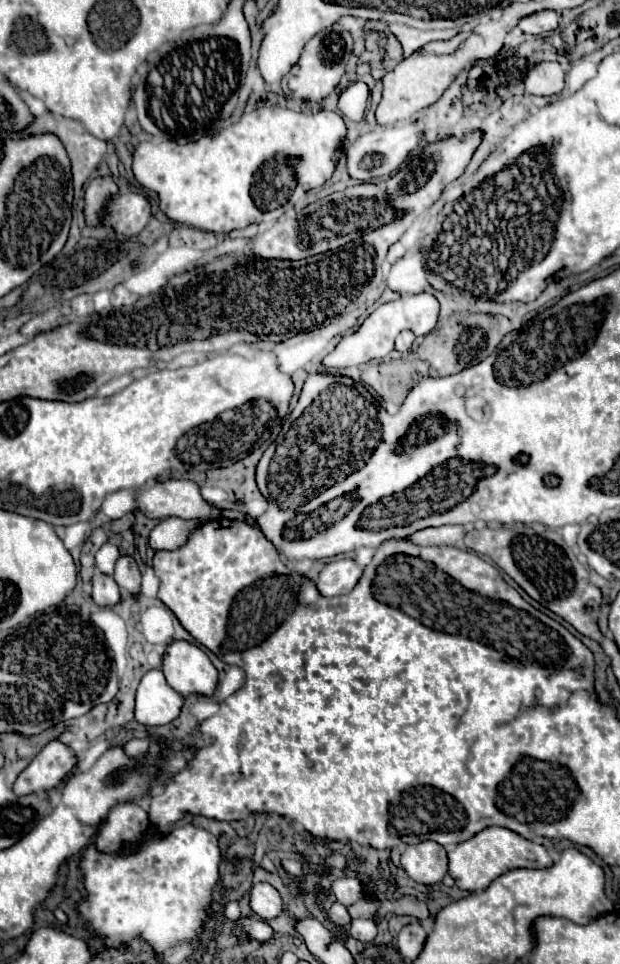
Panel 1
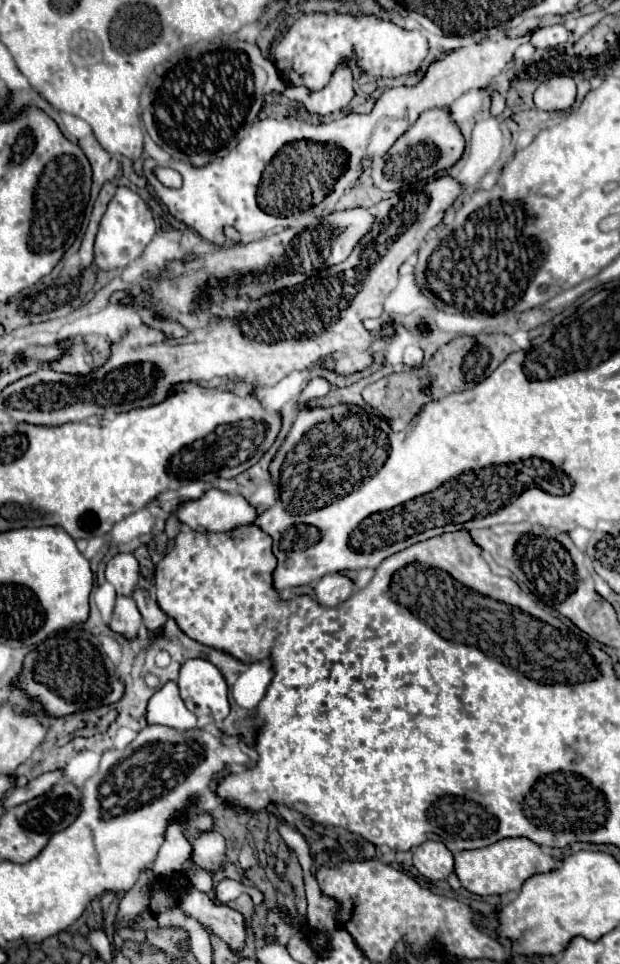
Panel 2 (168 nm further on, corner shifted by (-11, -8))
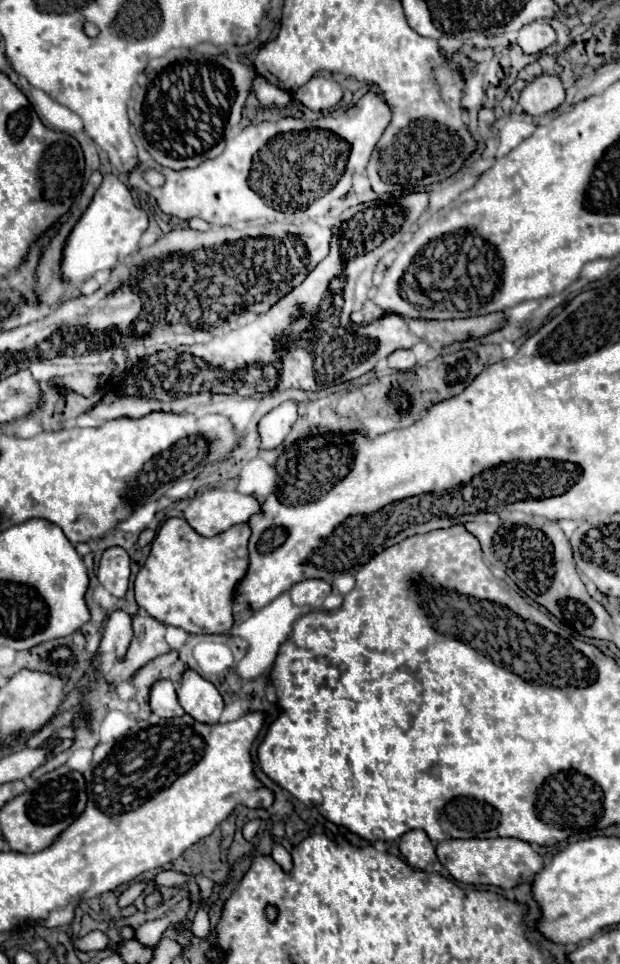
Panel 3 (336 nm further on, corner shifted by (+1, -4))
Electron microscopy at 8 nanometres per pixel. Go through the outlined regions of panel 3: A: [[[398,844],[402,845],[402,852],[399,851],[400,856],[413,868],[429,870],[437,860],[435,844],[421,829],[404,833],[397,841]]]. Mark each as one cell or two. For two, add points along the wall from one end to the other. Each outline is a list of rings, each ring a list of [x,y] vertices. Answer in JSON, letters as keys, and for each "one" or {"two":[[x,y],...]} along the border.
{"A":"one"}

